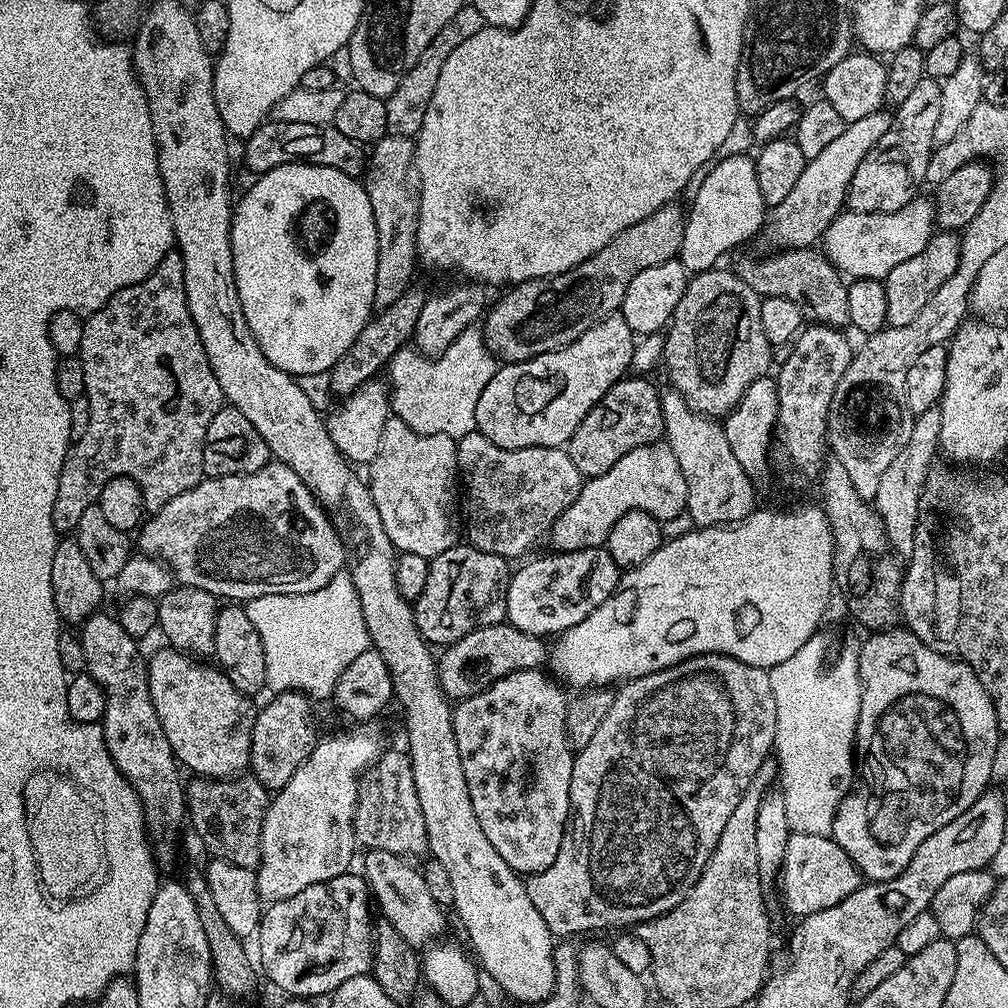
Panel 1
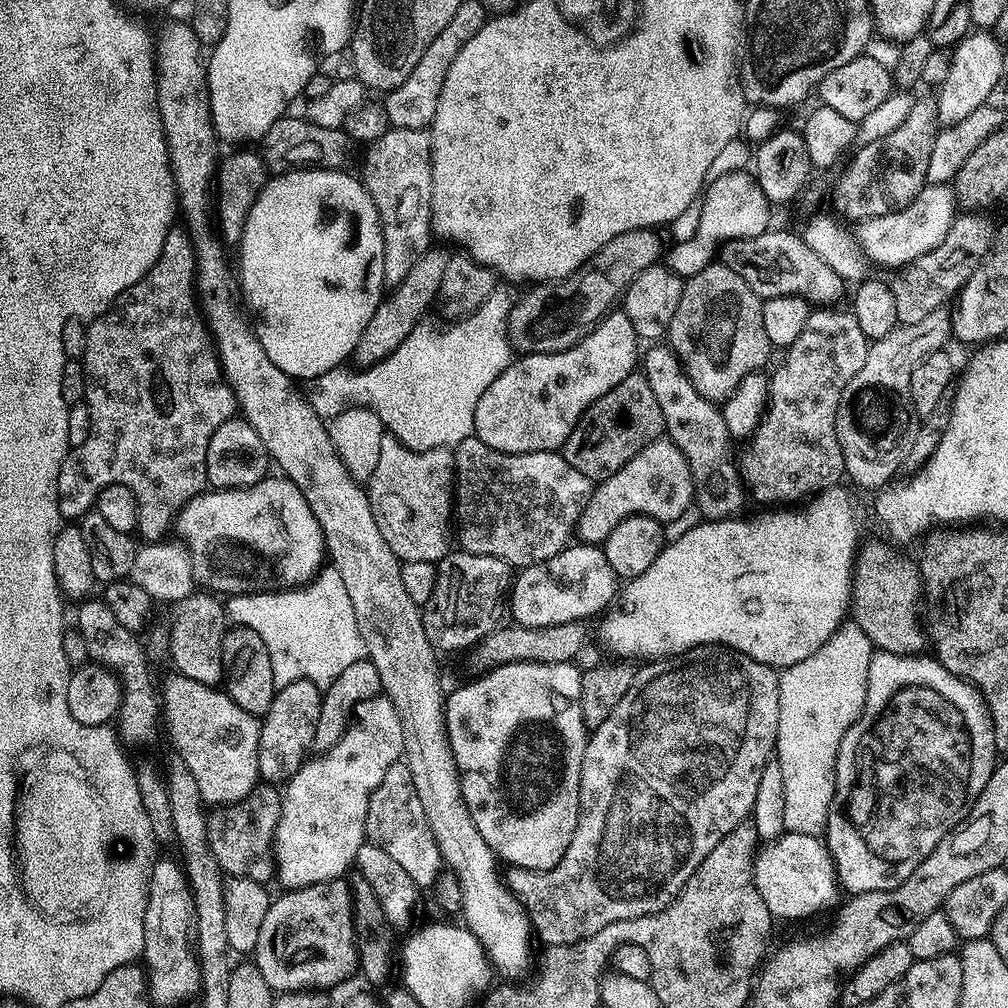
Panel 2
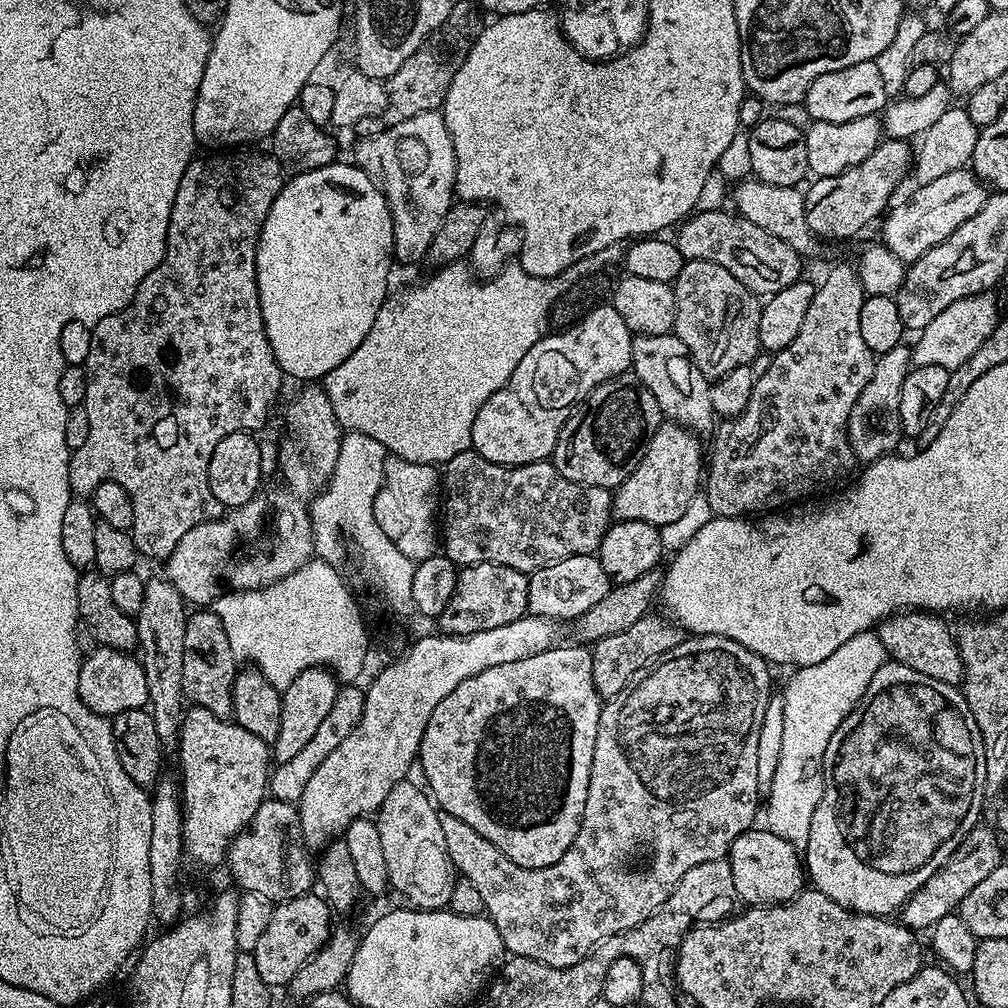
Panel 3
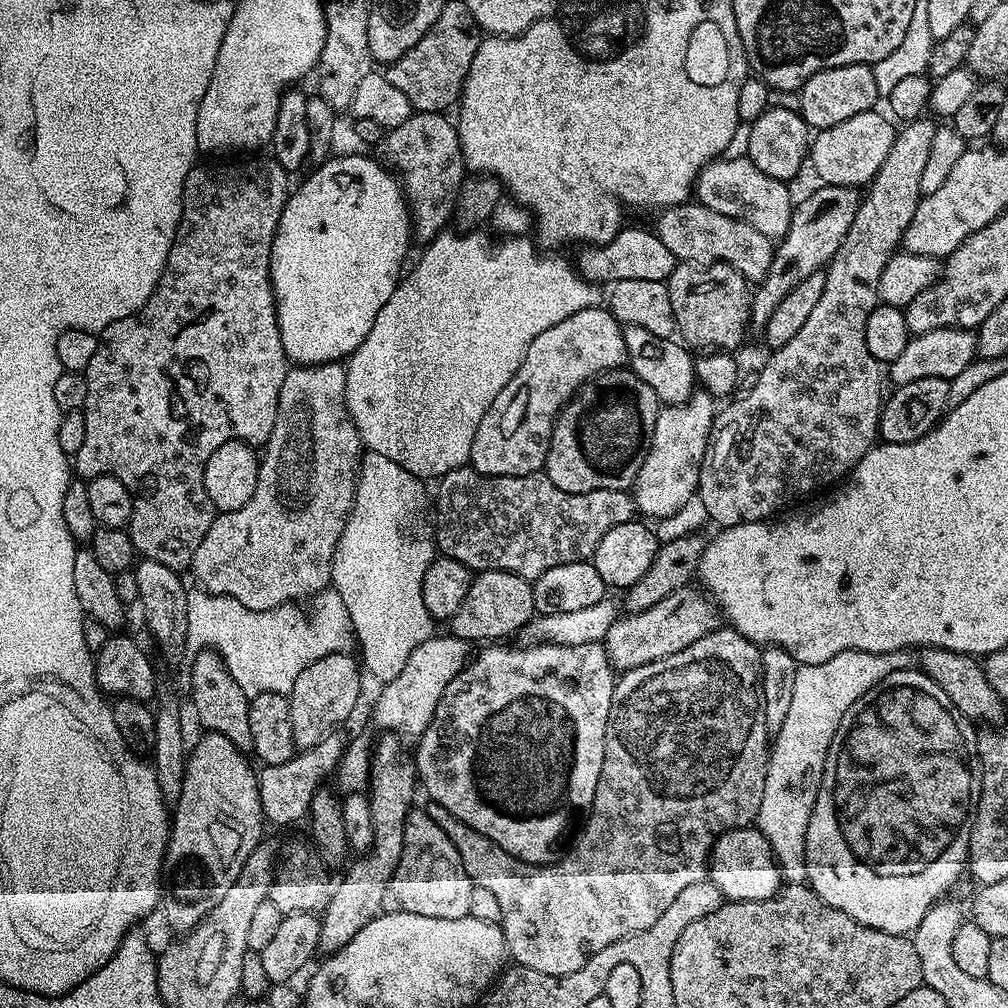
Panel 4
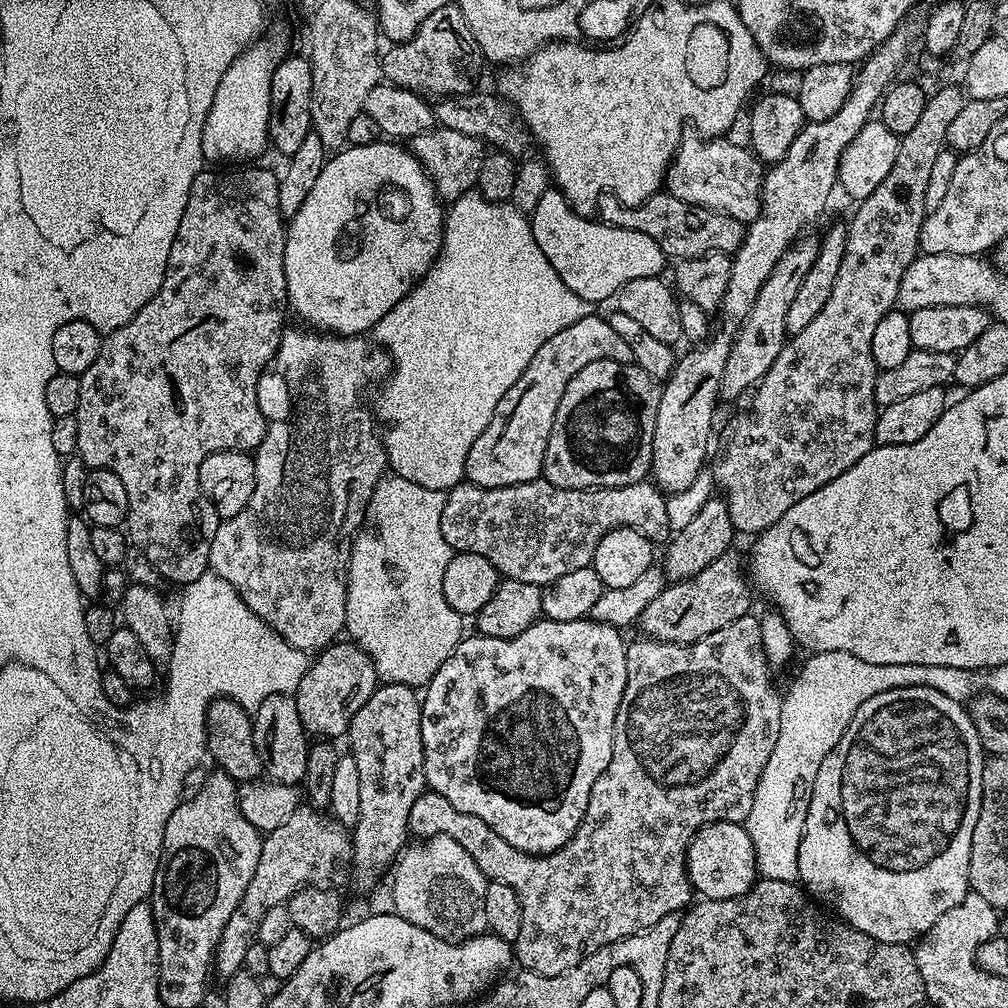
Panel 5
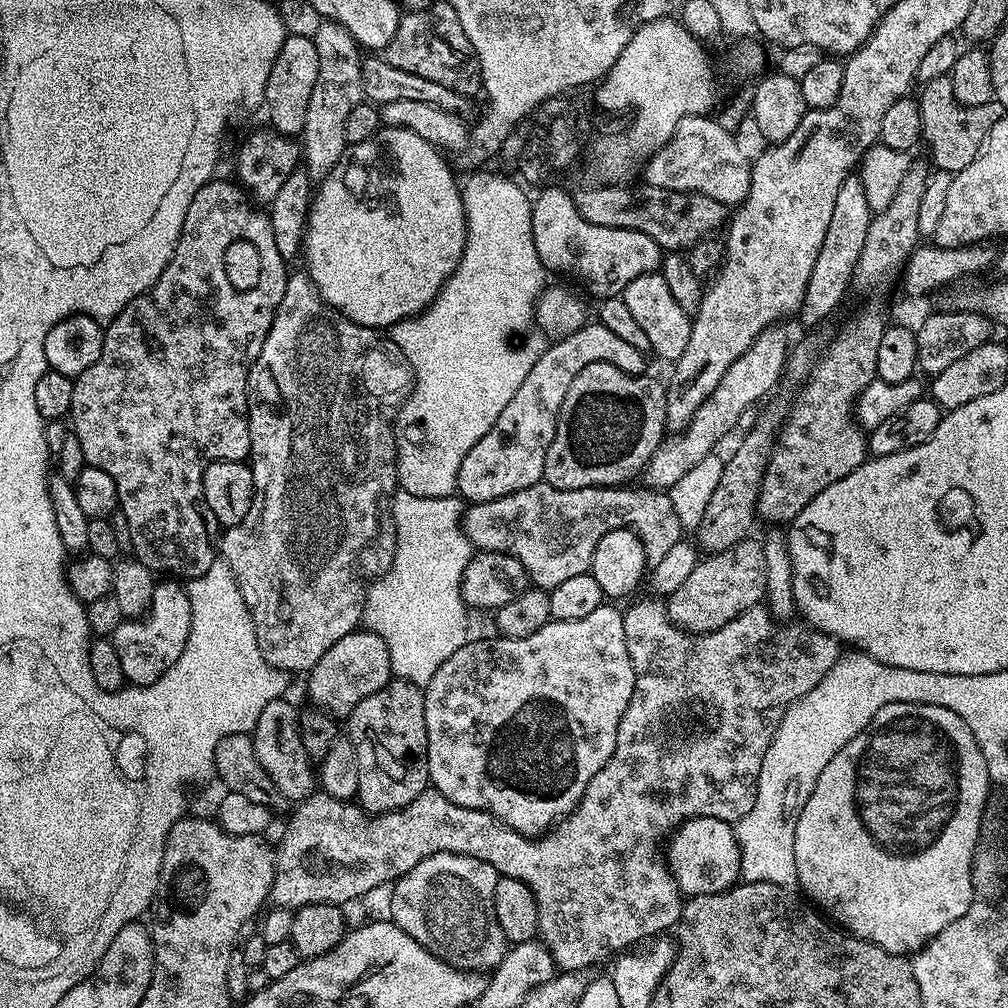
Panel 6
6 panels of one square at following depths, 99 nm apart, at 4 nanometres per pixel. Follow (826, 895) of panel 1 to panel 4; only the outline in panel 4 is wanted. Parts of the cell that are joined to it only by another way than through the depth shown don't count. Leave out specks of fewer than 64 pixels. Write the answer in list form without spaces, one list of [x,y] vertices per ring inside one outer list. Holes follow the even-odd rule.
[[[759,827],[731,828],[716,837],[710,857],[710,879],[718,886],[725,901],[765,900],[776,895],[782,887],[780,868]]]

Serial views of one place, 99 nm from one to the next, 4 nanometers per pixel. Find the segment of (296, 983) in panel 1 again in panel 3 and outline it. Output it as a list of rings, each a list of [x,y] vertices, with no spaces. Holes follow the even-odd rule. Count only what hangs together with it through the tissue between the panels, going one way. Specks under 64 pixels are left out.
[[[320,894],[299,896],[293,900],[285,900],[277,903],[272,909],[270,923],[255,950],[255,958],[258,962],[258,974],[269,986],[286,986],[310,962],[310,958],[318,954],[334,927],[333,909],[327,900]]]

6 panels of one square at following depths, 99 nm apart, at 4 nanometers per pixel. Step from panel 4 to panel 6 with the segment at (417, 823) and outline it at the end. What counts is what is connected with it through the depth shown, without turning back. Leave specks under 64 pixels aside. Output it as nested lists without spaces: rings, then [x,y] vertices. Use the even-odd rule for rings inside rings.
[[[438,850],[392,884],[394,902],[391,921],[406,930],[414,942],[436,953],[452,967],[462,968],[465,972],[487,973],[502,963],[510,949],[508,939],[502,934],[502,926],[498,926],[498,918],[494,914],[494,886],[497,879],[498,873],[494,866],[478,858],[451,850]]]

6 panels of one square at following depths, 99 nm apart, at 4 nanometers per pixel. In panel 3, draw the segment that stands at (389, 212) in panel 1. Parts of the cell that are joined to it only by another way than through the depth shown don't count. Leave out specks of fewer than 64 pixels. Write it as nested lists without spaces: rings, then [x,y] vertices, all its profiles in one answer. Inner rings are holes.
[[[440,112],[414,114],[389,123],[382,134],[374,134],[374,138],[359,138],[356,143],[354,163],[357,168],[371,178],[380,188],[380,193],[386,198],[388,209],[392,215],[394,226],[393,257],[404,264],[421,263],[425,259],[434,234],[442,226],[442,220],[453,206],[456,190],[456,155],[454,142],[450,138],[450,130],[446,130],[446,122]]]

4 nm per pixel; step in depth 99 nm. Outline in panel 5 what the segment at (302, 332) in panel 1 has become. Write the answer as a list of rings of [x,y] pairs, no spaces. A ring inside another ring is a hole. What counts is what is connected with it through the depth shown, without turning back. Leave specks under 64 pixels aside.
[[[381,142],[370,146],[348,146],[335,154],[329,155],[322,166],[322,174],[314,181],[310,195],[302,206],[298,206],[298,214],[287,221],[284,233],[284,273],[286,274],[286,290],[288,291],[288,307],[294,313],[297,321],[303,322],[309,329],[330,332],[337,336],[359,336],[368,334],[375,329],[379,322],[398,301],[409,292],[427,273],[428,268],[435,262],[436,255],[442,248],[444,237],[445,205],[436,194],[432,179],[420,160],[403,143]]]

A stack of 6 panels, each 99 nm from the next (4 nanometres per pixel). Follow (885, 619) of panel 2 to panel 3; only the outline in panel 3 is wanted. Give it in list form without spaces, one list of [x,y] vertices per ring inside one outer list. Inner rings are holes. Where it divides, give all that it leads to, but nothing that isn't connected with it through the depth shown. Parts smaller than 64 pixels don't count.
[[[904,610],[887,620],[881,620],[875,634],[895,663],[910,666],[910,670],[918,670],[918,674],[927,674],[930,678],[938,678],[947,684],[959,685],[964,678],[962,654],[956,645],[953,629],[948,629],[944,620],[947,619],[935,612]]]

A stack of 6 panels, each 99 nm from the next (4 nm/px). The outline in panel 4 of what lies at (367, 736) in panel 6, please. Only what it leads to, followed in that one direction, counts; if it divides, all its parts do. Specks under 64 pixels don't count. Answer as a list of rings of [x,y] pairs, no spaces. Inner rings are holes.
[[[384,734],[371,749],[372,775],[370,791],[367,793],[370,802],[370,814],[374,818],[374,840],[372,847],[359,858],[347,865],[344,877],[335,881],[330,906],[320,916],[320,947],[324,954],[337,952],[362,926],[385,911],[384,899],[389,899],[392,876],[402,856],[404,841],[404,823],[409,812],[413,811],[412,799],[418,792],[416,761],[403,748],[401,737],[395,734]]]

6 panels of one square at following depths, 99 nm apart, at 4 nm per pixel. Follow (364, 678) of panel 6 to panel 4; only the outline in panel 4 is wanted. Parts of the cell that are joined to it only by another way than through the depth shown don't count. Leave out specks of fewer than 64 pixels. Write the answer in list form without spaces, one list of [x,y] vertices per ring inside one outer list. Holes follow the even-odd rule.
[[[348,652],[326,654],[318,658],[318,662],[310,662],[310,666],[298,674],[298,682],[294,682],[292,691],[287,695],[290,727],[294,730],[297,749],[303,750],[322,742],[322,738],[341,727],[339,724],[355,710],[360,700],[360,676],[361,665],[357,657]]]

